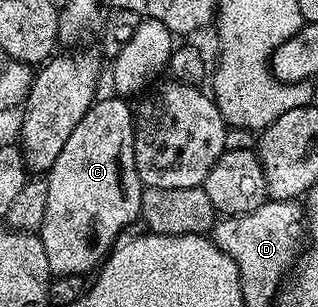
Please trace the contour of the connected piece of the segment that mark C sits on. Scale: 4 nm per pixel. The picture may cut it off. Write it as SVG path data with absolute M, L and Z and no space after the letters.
M119 95L110 96L109 100L97 99L90 110L82 114L82 122L70 130L66 146L62 146L62 152L58 158L54 158L54 166L46 173L46 208L38 235L42 250L46 252L48 271L56 276L84 276L88 271L91 273L121 239L120 231L140 215L145 185L140 182L134 162L134 108Z

